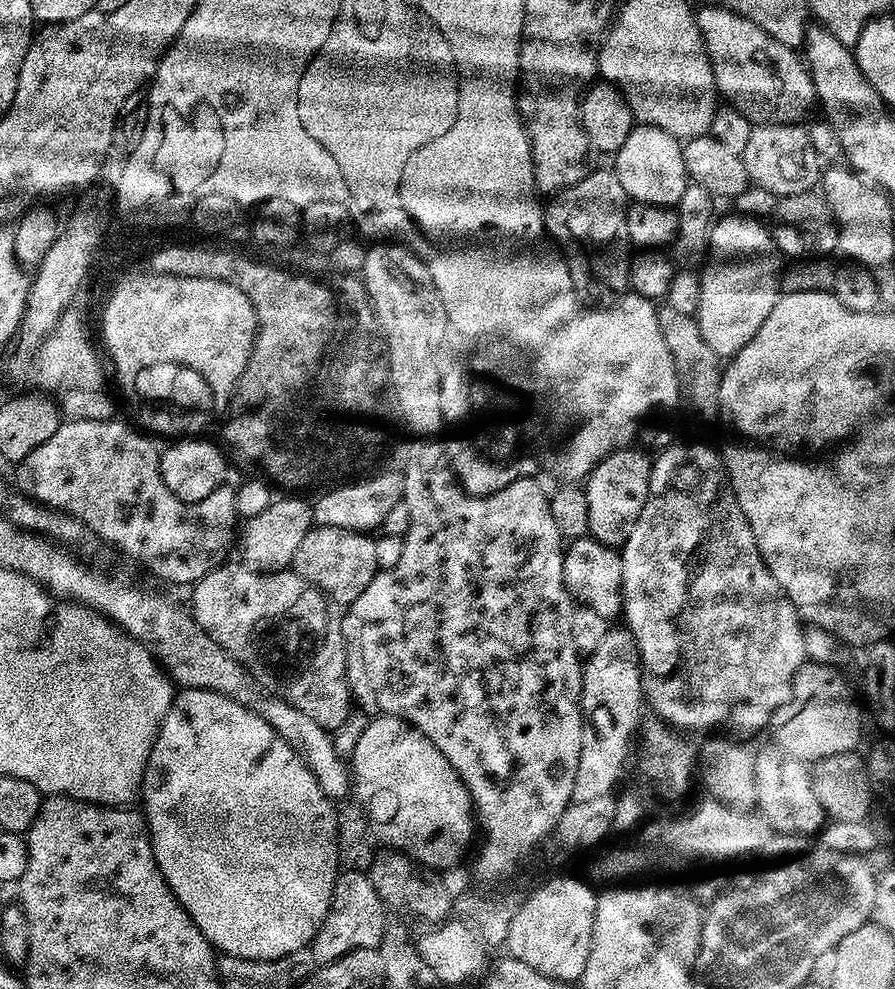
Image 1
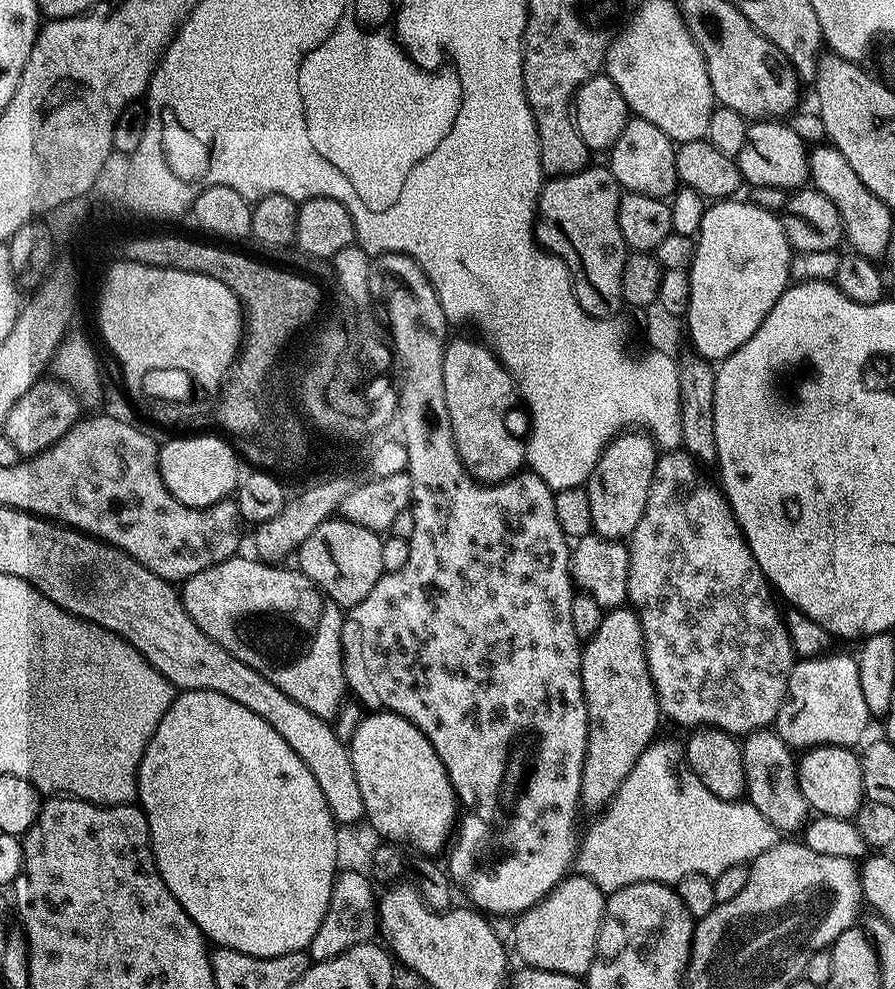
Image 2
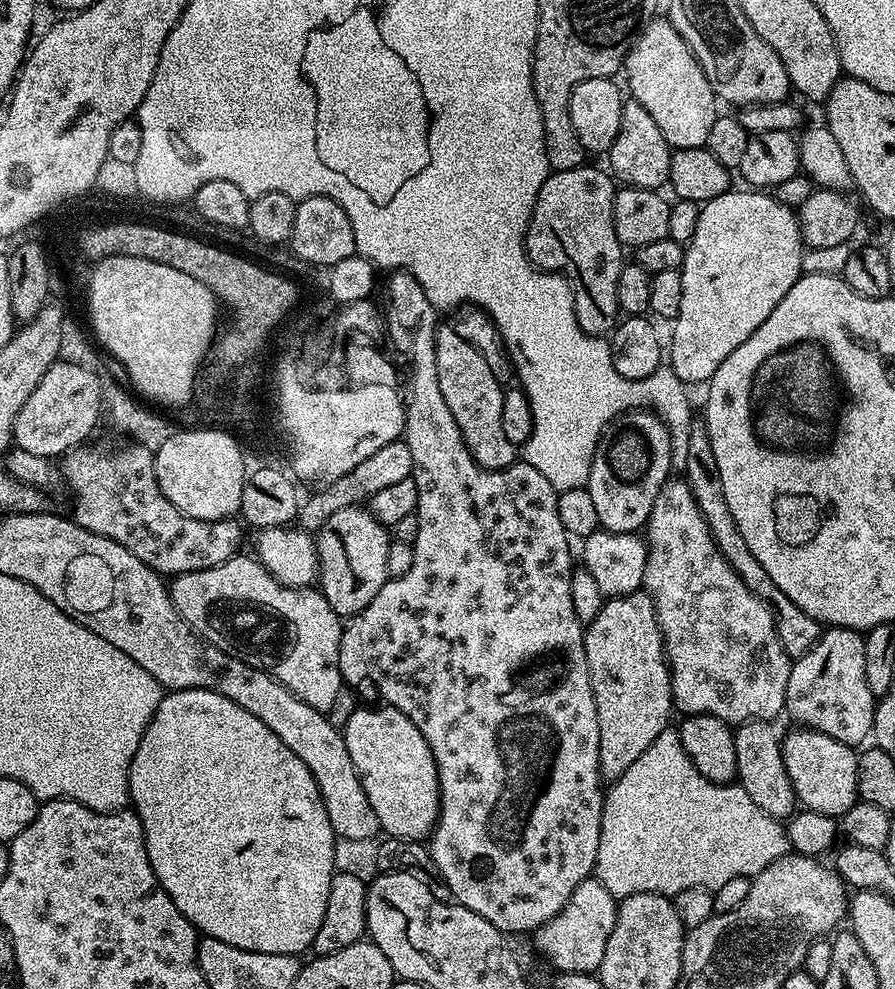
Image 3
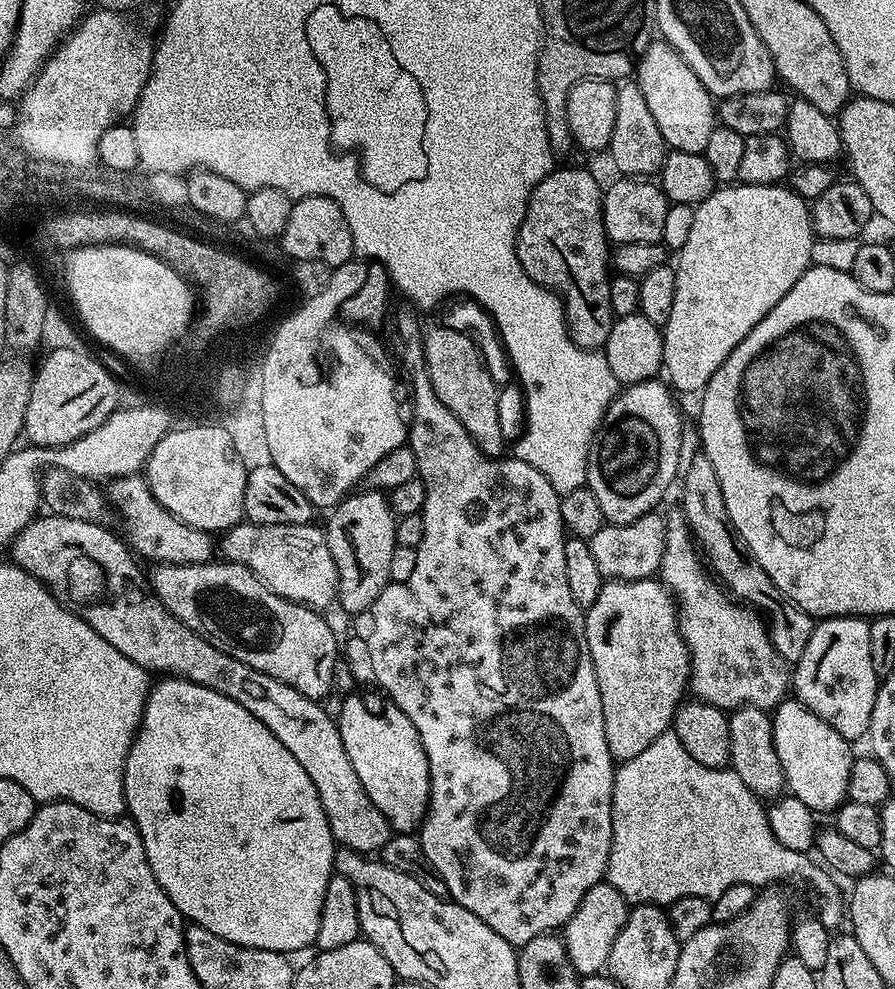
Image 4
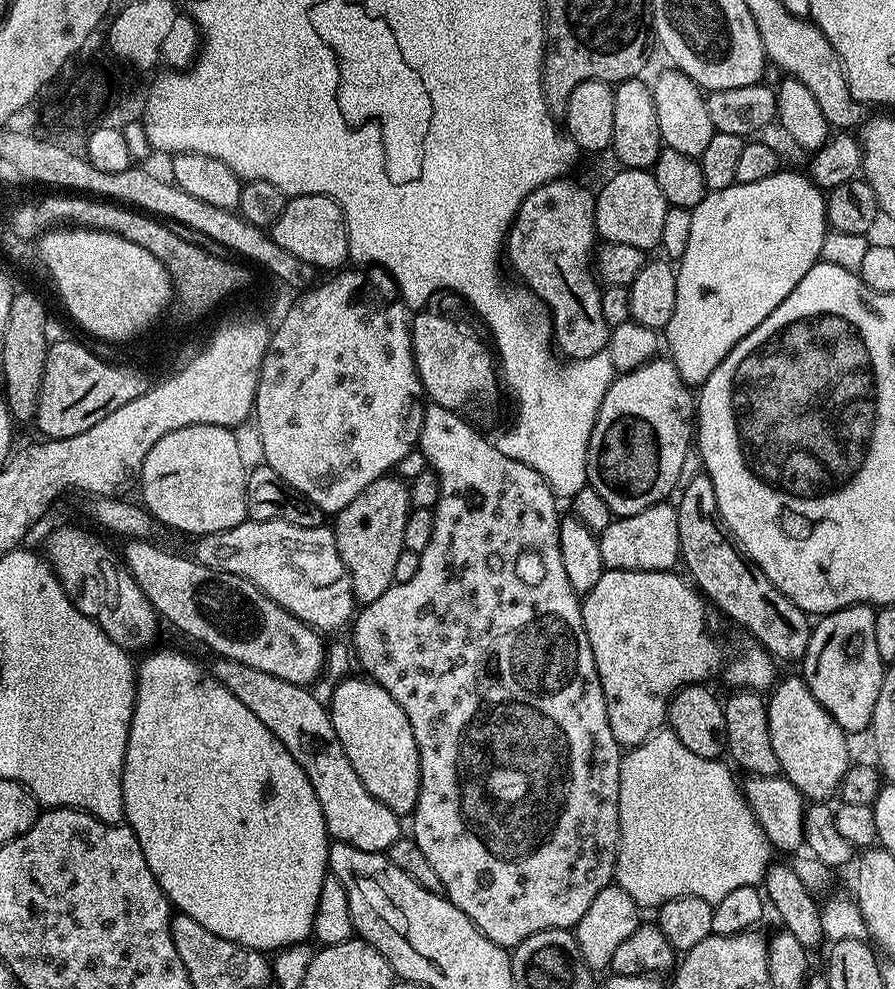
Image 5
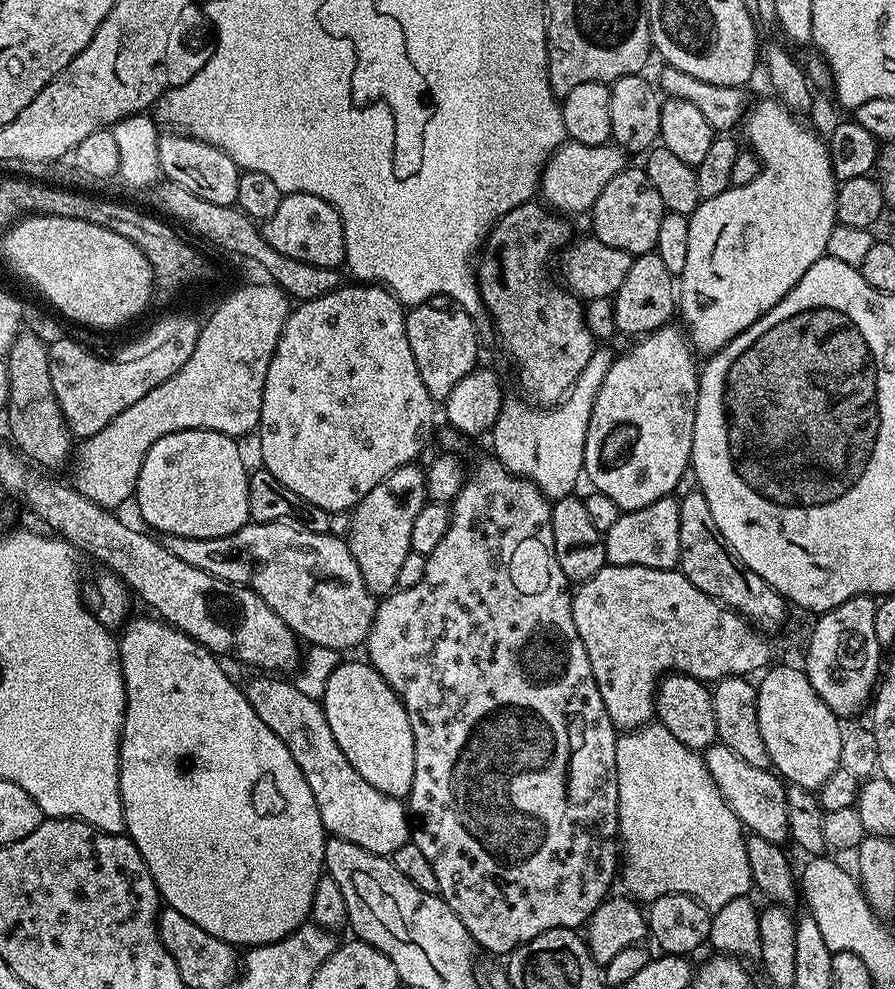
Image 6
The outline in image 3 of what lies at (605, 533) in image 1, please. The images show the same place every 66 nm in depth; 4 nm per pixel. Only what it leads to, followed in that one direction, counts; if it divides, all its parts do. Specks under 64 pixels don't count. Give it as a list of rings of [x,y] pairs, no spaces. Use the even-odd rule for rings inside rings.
[[[629,410],[609,423],[606,434],[596,443],[592,455],[592,465],[586,485],[590,498],[598,513],[600,528],[606,532],[639,533],[650,518],[650,510],[654,506],[654,498],[658,498],[658,490],[670,479],[673,471],[672,440],[668,436],[668,428],[664,421],[651,410]]]

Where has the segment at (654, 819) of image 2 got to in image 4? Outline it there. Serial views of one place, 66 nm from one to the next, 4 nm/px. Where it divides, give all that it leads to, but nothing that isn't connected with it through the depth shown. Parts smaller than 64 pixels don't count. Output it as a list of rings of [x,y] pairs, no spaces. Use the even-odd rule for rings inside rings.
[[[671,730],[654,738],[638,758],[623,761],[616,769],[612,795],[612,845],[606,880],[632,906],[667,906],[683,896],[713,901],[726,894],[730,886],[749,884],[751,888],[760,890],[772,886],[775,880],[801,880],[816,891],[820,899],[818,919],[826,927],[839,929],[836,927],[840,919],[843,921],[846,916],[846,900],[843,895],[840,897],[837,877],[809,853],[786,850],[786,846],[774,838],[774,830],[770,830],[765,805],[748,789],[746,782],[738,778],[735,770],[731,766],[711,768],[702,766],[702,762],[694,762],[678,734]]]

